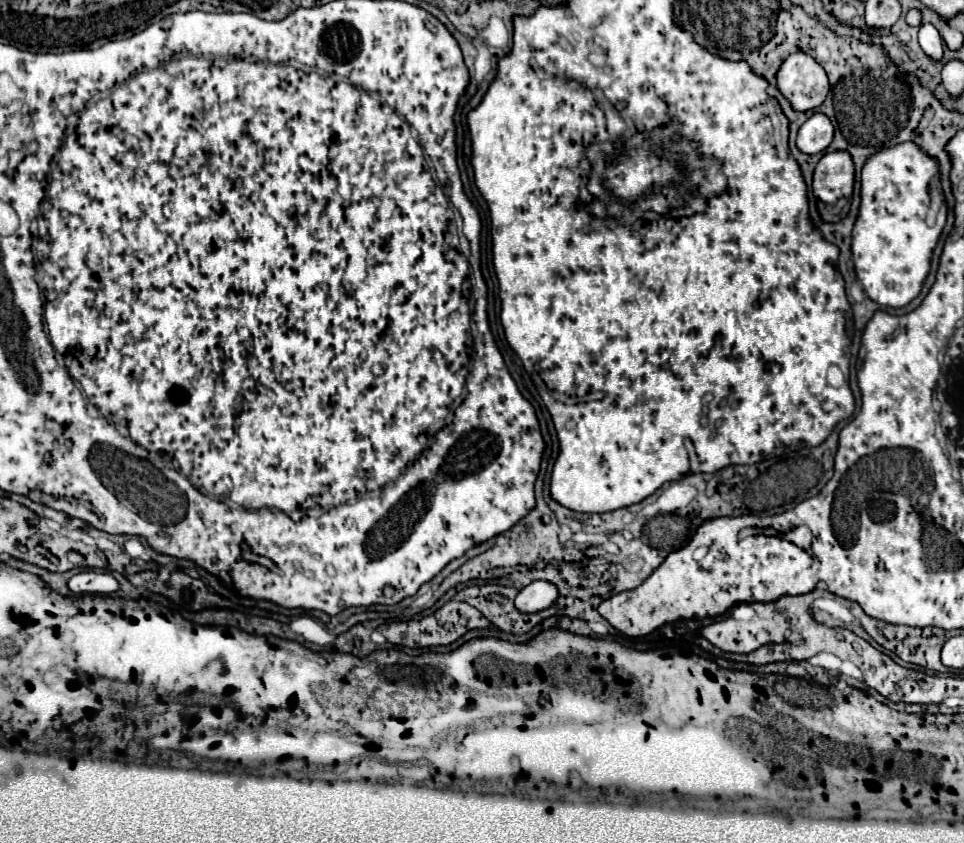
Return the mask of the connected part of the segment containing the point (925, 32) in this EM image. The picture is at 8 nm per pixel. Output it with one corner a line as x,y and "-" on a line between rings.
922,24
920,26
918,44
924,50
924,54
928,54
932,60
942,60
944,44
942,44
942,38
940,38
938,30
932,24

